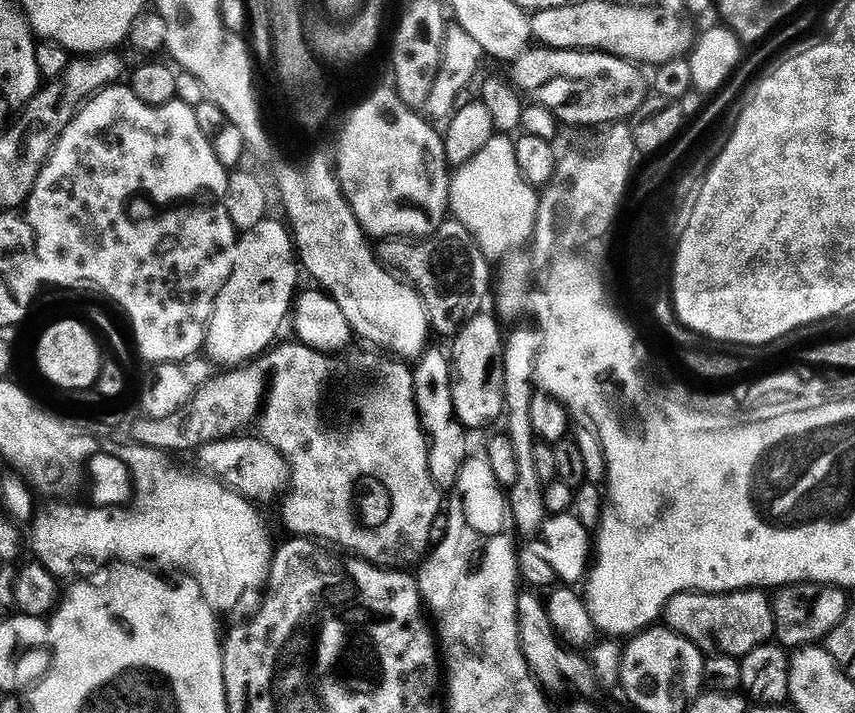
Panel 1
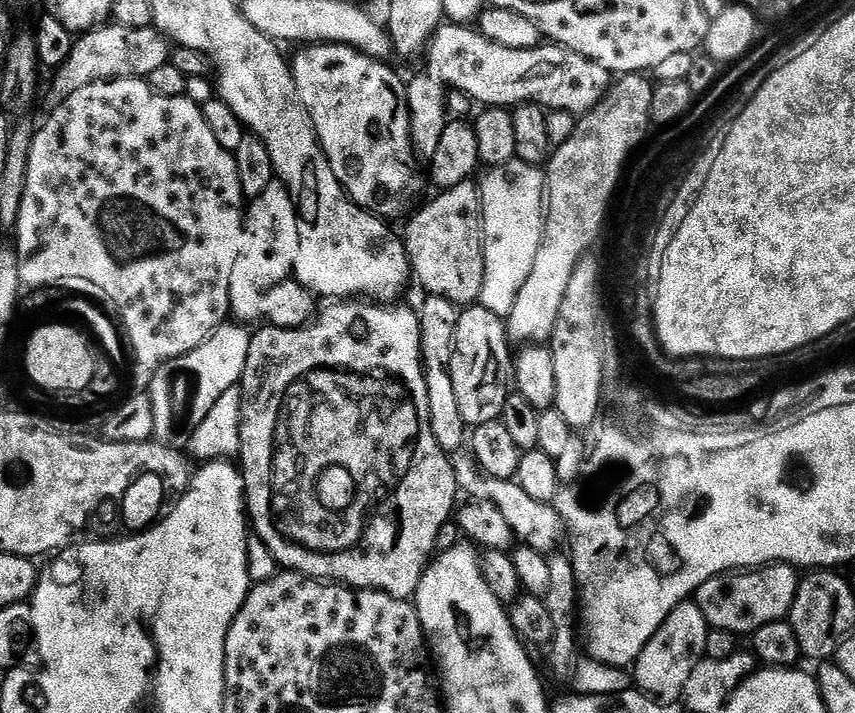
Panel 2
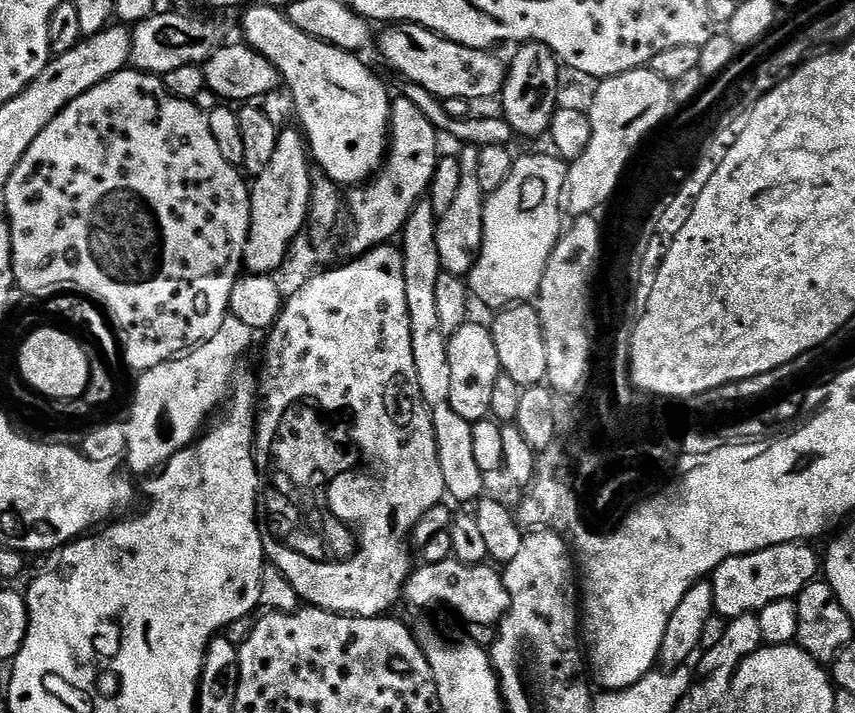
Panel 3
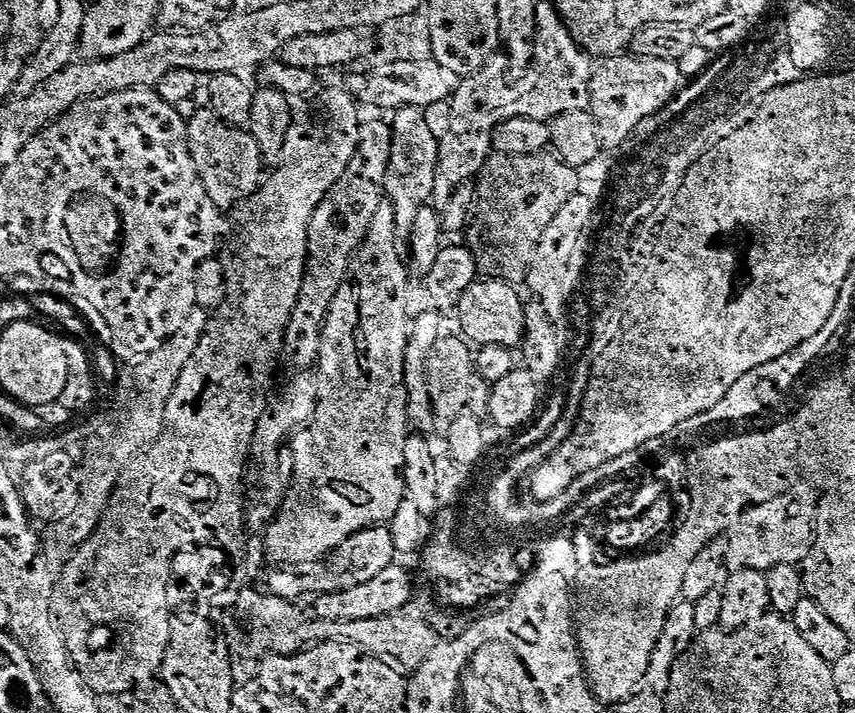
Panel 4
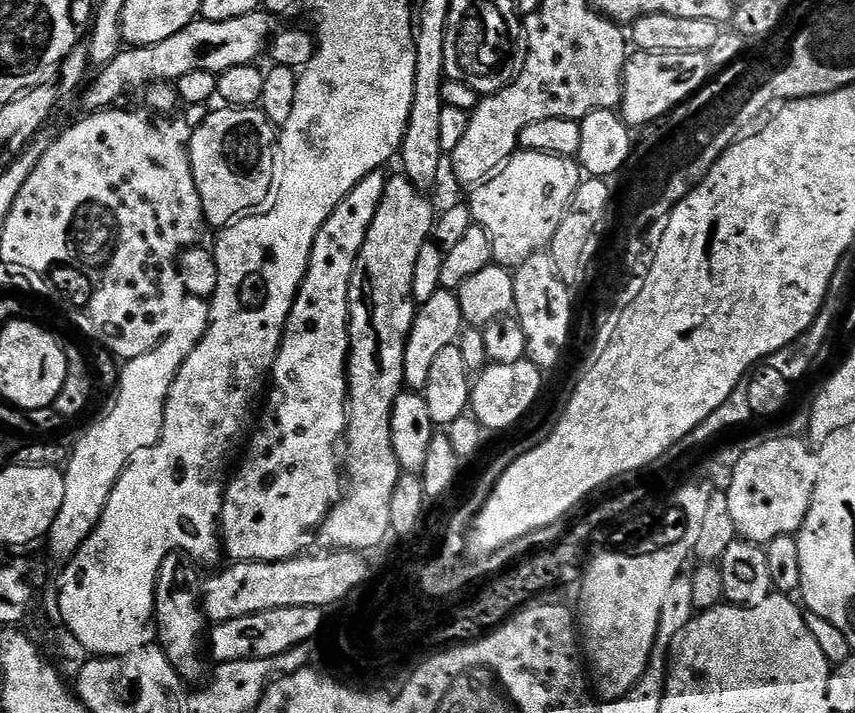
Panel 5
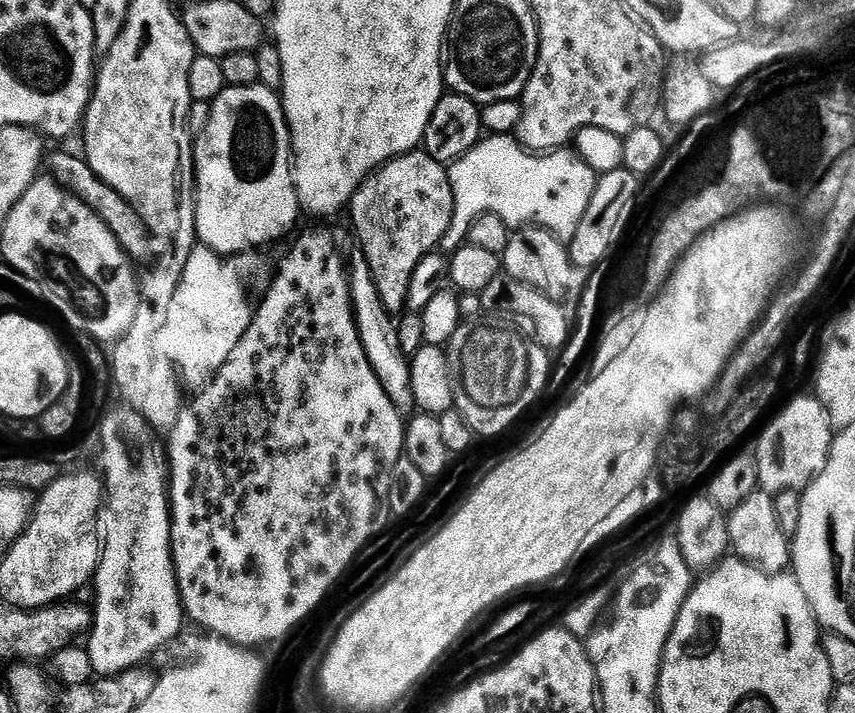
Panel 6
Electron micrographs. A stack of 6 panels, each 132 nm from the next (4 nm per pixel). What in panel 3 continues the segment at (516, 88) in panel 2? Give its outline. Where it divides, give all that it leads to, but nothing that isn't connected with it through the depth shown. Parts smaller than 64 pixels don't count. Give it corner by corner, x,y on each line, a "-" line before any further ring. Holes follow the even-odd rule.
392,22
387,25
384,33
379,33
378,48
384,55
384,60
397,72
404,76
403,79
410,83
416,83
428,90
431,95
437,96
444,102
450,100
488,100
491,96
499,97
503,90
506,64
498,57
492,56
491,51
483,52
474,50
470,46
462,46
458,42
450,42
446,37
431,32
421,24
405,24
403,22

